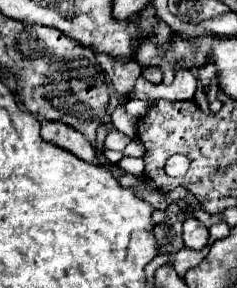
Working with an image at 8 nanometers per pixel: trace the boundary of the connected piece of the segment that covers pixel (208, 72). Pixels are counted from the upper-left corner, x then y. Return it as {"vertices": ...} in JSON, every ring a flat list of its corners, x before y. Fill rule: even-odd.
{"vertices":[[206,64,200,72,198,72,198,82,200,82,200,86,202,86,202,92,208,92,208,84,210,84,210,80,216,76,216,70,214,70,214,66,212,64]]}

